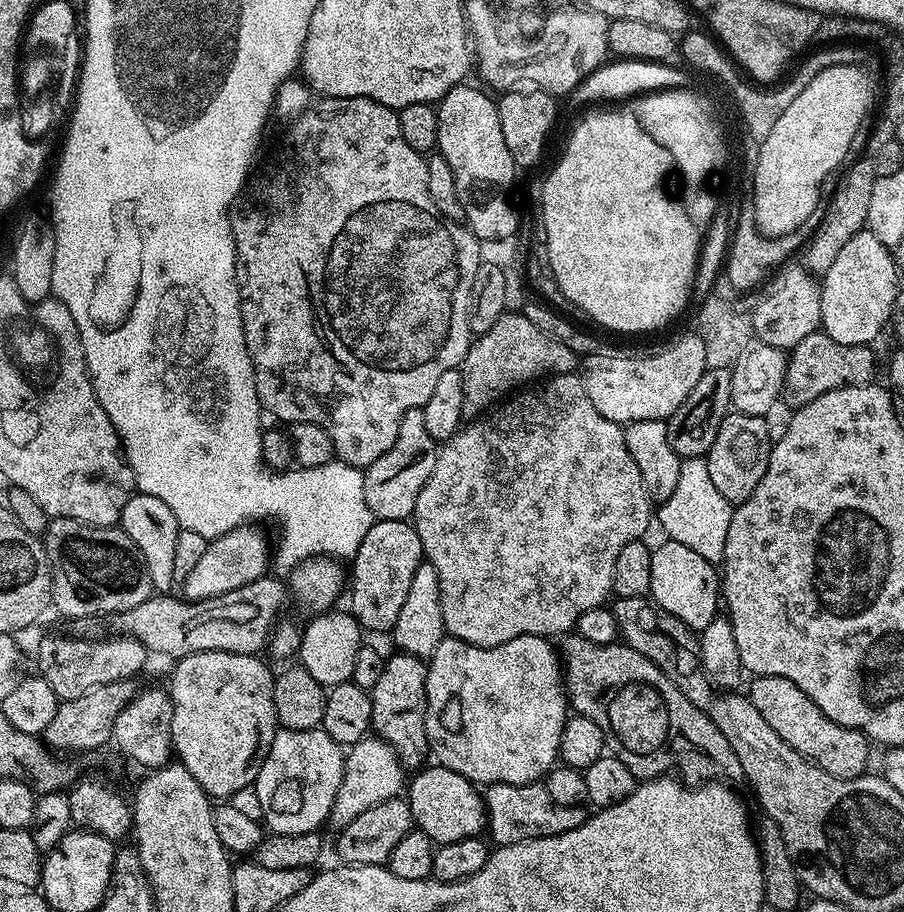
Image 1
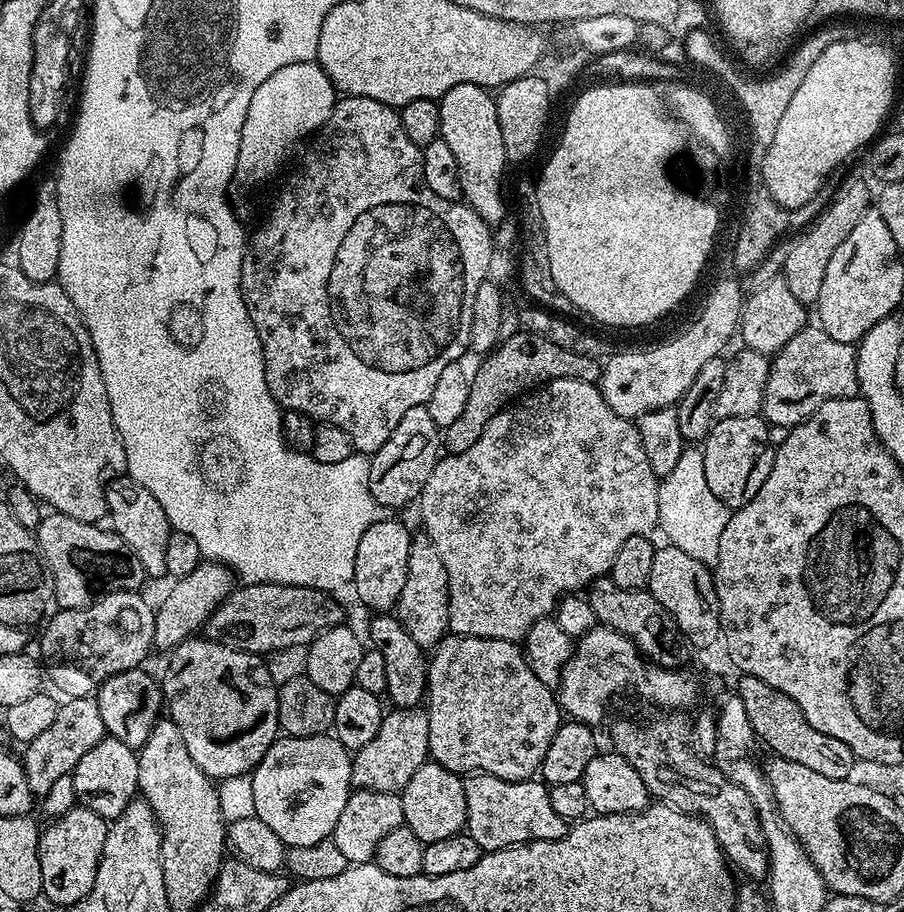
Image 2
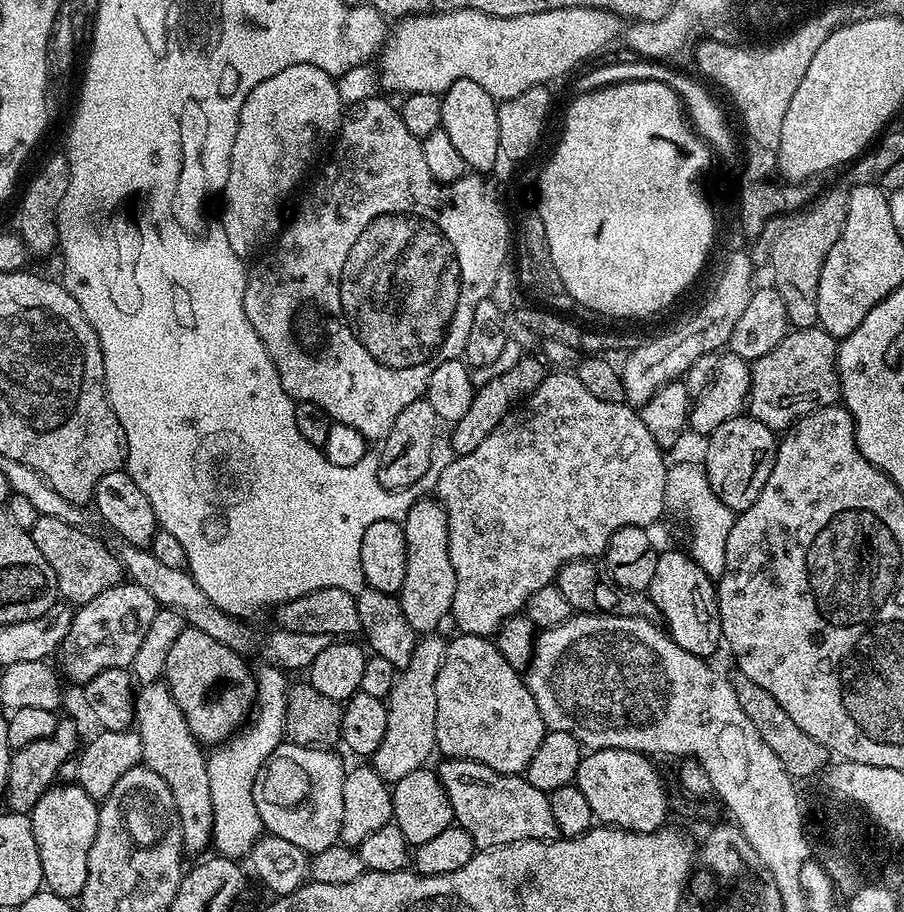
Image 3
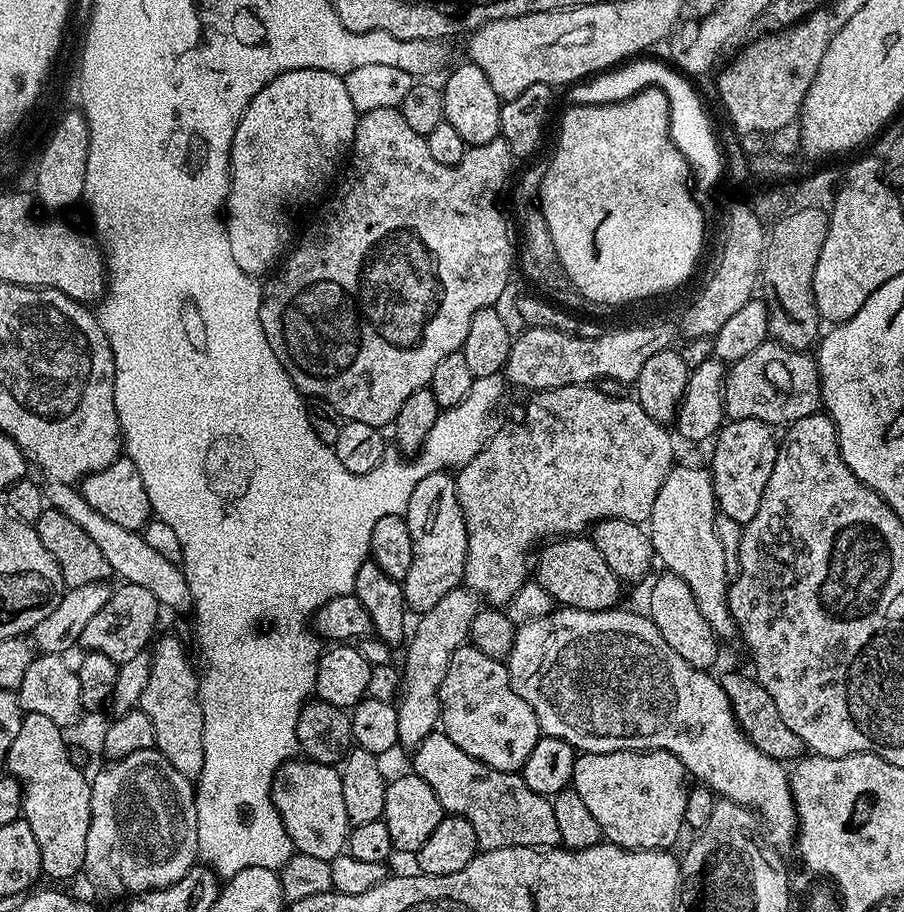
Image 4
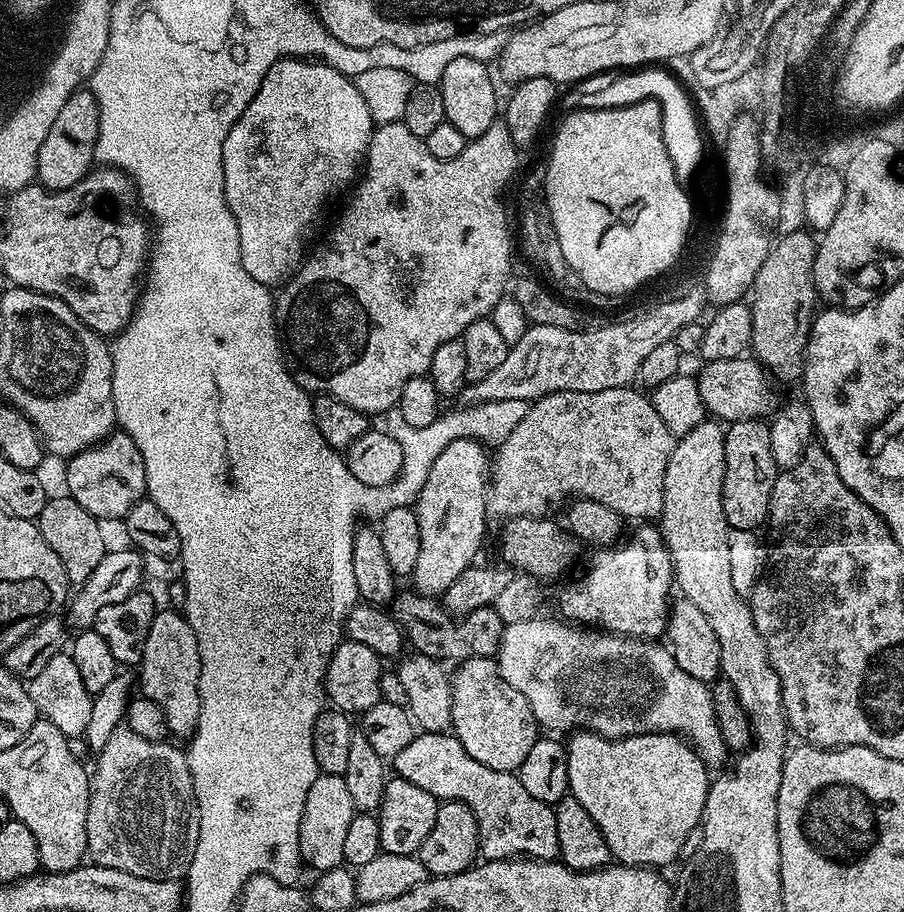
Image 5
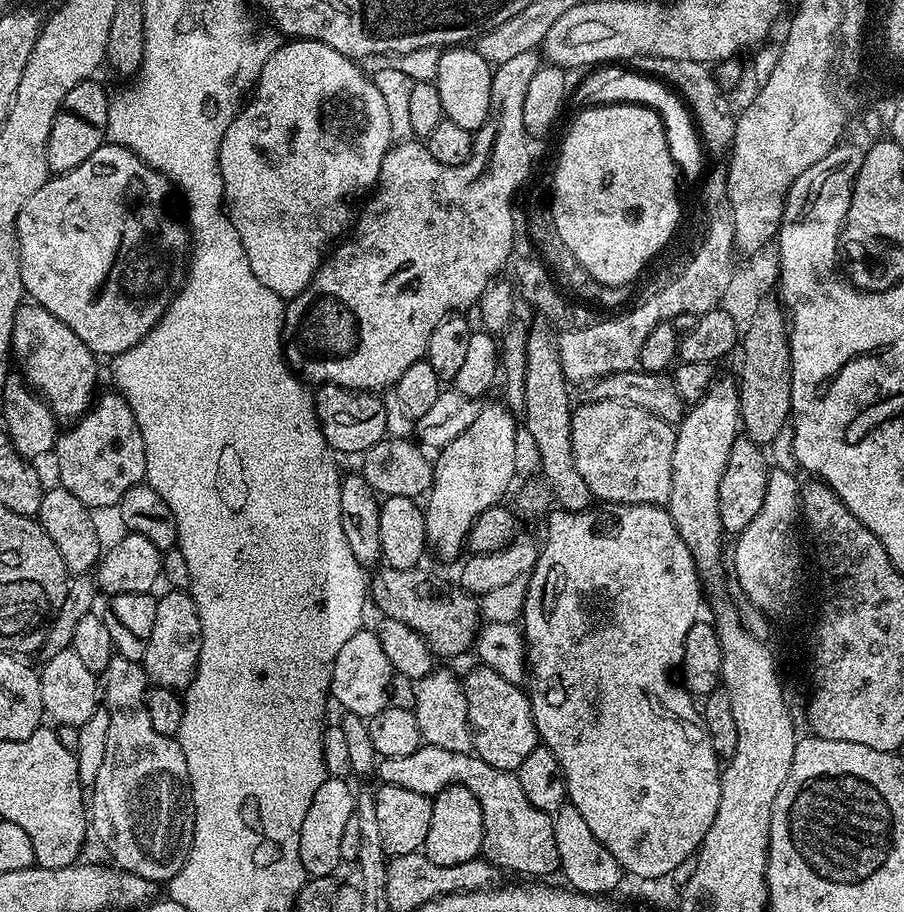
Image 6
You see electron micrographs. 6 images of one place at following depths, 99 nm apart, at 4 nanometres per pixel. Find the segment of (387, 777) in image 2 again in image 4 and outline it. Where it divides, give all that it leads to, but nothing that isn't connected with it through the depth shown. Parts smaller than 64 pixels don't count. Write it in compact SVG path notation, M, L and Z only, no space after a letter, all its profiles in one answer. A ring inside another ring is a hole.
M467 586L450 590L434 607L419 617L416 629L411 629L407 641L408 653L402 663L399 700L396 704L398 714L398 738L403 747L415 750L431 732L437 731L440 723L440 687L442 678L446 678L446 666L454 650L469 643L472 623L482 601Z

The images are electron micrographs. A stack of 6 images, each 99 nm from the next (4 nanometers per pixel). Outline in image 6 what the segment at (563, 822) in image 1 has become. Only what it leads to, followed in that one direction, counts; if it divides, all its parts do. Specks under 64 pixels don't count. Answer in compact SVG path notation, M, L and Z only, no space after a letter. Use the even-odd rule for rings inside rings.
M421 743L414 754L406 754L402 758L383 758L378 764L380 784L402 786L402 790L414 790L414 794L422 794L429 798L449 788L451 784L461 784L478 798L478 806L482 806L482 822L484 823L483 859L496 865L497 869L508 872L521 872L524 878L552 878L560 870L558 858L558 842L554 842L554 826L552 816L538 810L526 798L520 785L520 777L516 772L498 770L486 763L482 757L469 752L444 750L439 746Z

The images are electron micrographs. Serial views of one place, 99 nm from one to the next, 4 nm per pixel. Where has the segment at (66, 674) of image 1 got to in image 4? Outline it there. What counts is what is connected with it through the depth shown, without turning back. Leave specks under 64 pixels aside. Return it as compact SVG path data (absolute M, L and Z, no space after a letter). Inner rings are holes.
M121 583L113 591L112 597L90 618L86 630L82 630L79 647L89 652L106 654L118 666L130 662L139 652L145 651L153 643L152 631L156 628L156 619L162 613L162 607L154 594L150 594L145 586Z

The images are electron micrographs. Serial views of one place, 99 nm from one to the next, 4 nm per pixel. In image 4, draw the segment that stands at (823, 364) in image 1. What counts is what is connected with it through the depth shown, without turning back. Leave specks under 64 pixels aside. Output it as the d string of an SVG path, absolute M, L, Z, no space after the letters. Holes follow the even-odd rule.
M765 342L746 358L731 361L724 378L724 415L728 420L761 420L769 426L787 426L798 418L821 411L820 367L811 351L788 348L784 344Z

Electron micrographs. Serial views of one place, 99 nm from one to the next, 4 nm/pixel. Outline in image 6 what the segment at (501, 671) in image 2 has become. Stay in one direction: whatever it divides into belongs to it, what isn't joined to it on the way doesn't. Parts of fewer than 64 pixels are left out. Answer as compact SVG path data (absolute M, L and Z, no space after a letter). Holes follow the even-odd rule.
M476 666L468 677L463 677L462 683L475 755L498 770L516 772L522 762L526 762L526 754L538 747L532 703L525 689L520 684L511 684L502 678L502 674L483 666Z

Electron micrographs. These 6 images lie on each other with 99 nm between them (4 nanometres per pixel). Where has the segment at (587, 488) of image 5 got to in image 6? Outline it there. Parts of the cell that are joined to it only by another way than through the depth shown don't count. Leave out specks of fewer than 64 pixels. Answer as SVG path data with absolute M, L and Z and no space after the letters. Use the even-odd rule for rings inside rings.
M589 399L588 404L577 407L572 414L572 453L578 474L586 478L586 486L597 501L604 504L658 504L667 505L672 485L672 463L676 428L626 402Z

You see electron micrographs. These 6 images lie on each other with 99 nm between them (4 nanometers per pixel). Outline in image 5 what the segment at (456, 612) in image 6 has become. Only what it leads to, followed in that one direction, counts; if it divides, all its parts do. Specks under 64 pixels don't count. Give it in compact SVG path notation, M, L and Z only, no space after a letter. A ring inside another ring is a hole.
M415 590L401 591L390 605L391 615L400 625L407 643L413 644L415 651L439 661L459 662L475 656L495 657L500 650L504 623L498 618L495 607L476 608L459 618L453 618L439 599L421 596Z

